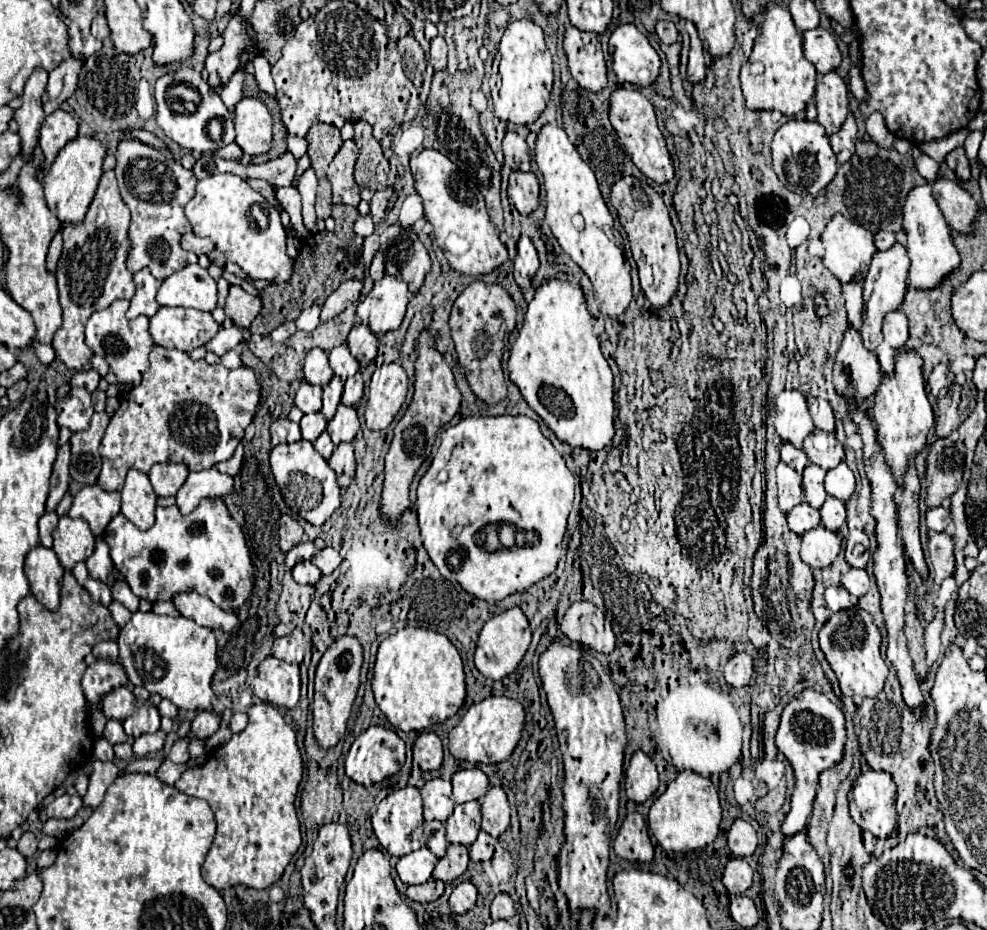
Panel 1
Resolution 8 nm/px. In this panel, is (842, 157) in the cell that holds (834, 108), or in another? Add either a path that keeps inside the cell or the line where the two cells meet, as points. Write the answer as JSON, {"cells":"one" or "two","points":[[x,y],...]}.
{"cells":"two","points":[[829,137],[839,132],[841,126],[843,126],[845,120],[847,119],[847,116],[850,113]]}

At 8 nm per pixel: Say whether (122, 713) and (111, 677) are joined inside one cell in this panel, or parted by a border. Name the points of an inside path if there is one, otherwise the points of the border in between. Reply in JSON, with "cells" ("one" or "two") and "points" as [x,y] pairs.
{"cells":"two","points":[[103,698],[111,690],[114,690],[115,688],[127,687]]}

